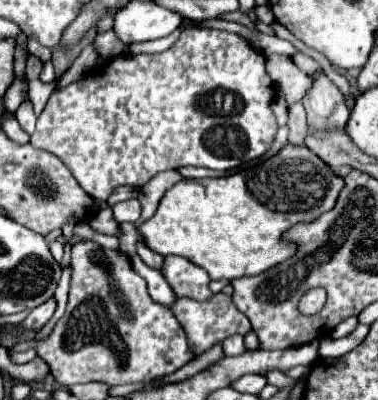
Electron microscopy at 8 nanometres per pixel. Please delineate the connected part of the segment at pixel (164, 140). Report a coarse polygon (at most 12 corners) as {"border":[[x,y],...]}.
{"border":[[187,28],[55,90],[31,144],[107,202],[279,128],[265,56]]}

